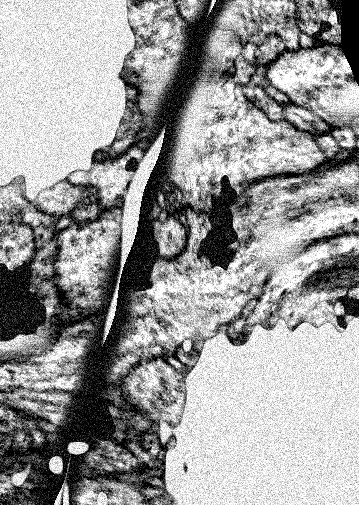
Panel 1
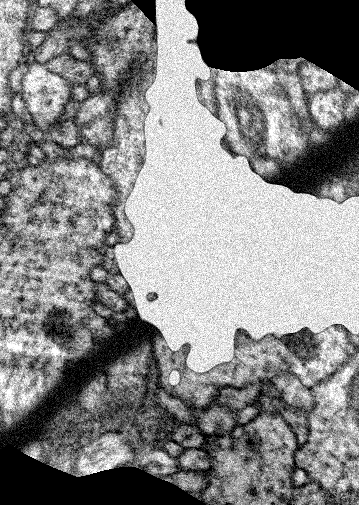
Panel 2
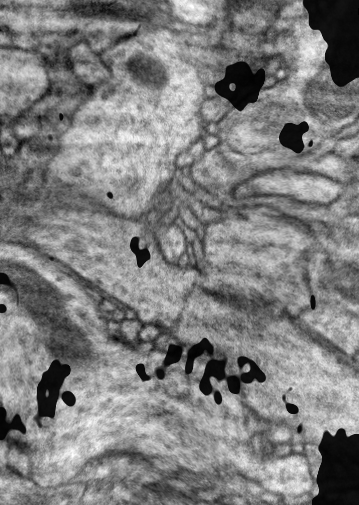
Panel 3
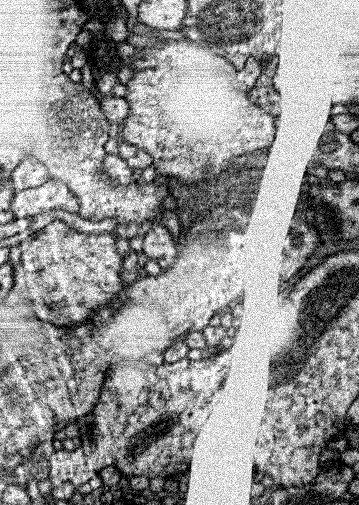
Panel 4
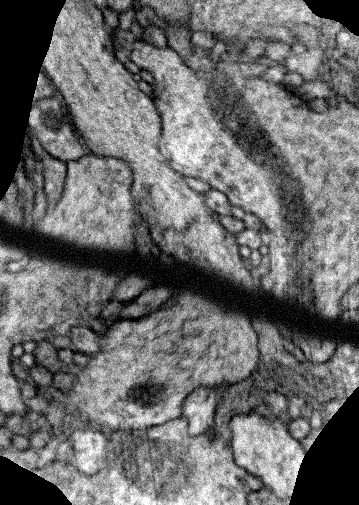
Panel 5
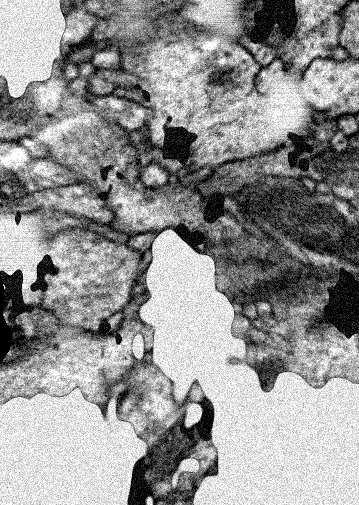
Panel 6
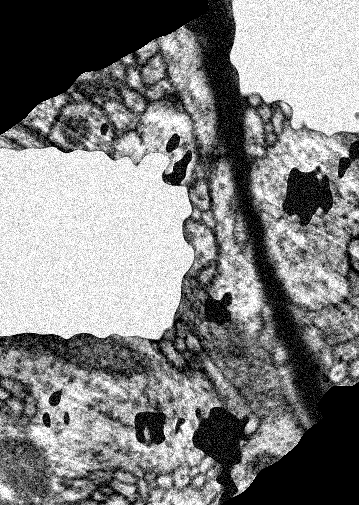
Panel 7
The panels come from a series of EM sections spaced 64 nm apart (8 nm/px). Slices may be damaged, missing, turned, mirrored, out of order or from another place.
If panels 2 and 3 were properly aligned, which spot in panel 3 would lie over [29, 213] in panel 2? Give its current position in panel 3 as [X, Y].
[154, 428]

